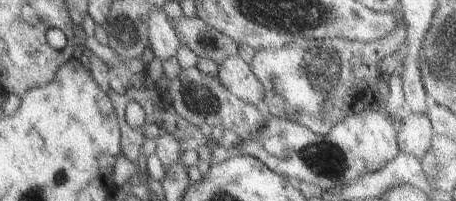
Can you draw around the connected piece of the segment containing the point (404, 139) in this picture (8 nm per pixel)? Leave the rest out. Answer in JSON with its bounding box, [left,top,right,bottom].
[396,112,434,160]

